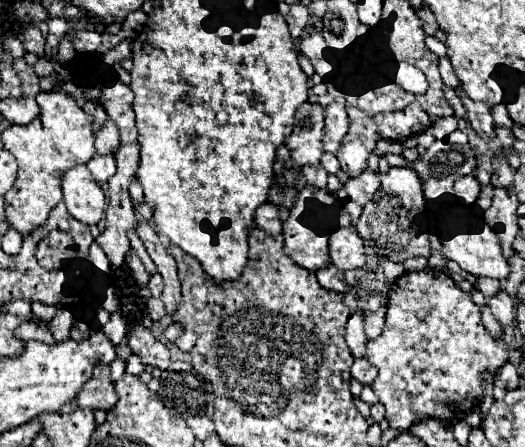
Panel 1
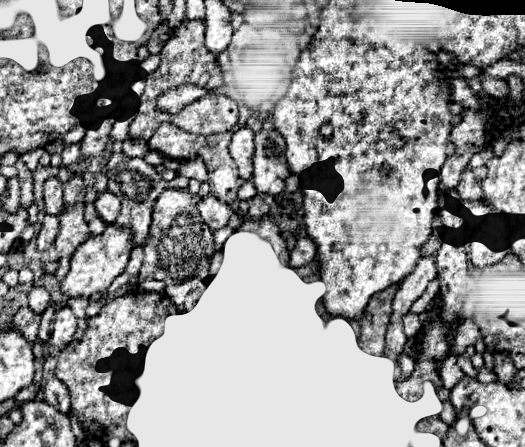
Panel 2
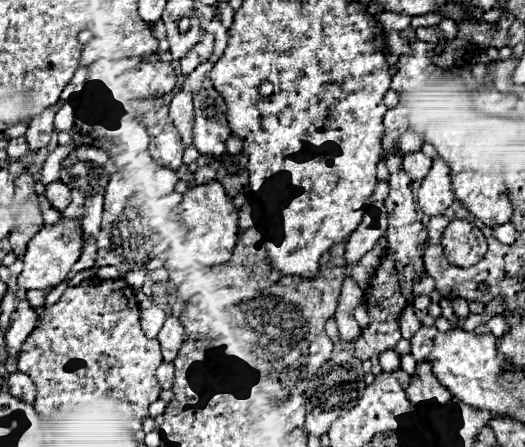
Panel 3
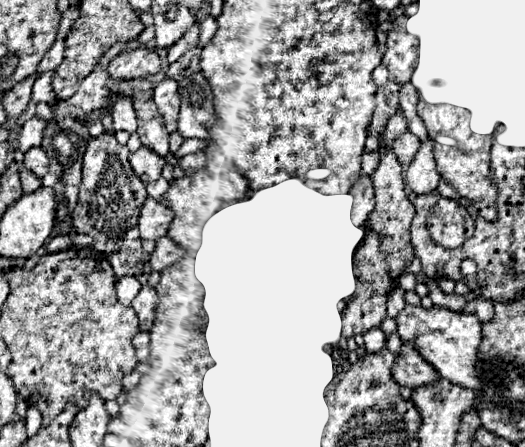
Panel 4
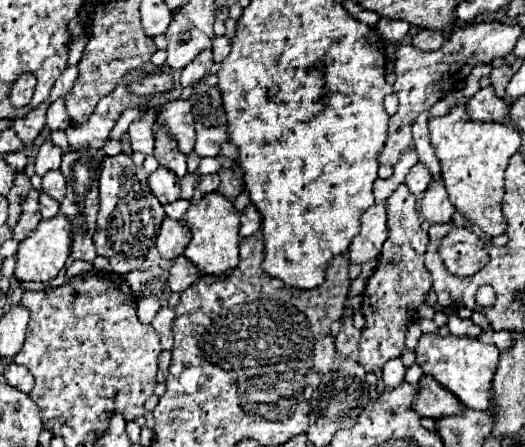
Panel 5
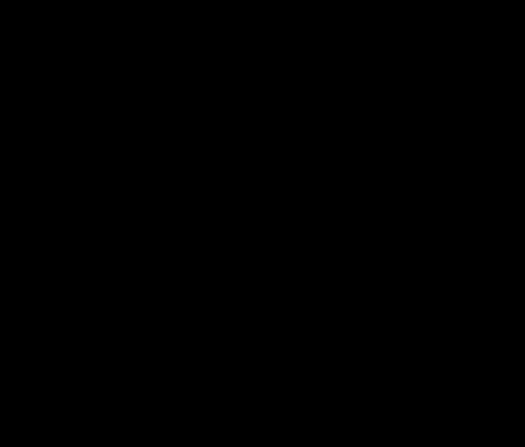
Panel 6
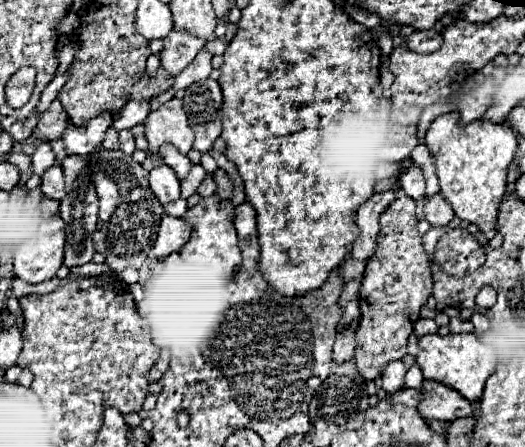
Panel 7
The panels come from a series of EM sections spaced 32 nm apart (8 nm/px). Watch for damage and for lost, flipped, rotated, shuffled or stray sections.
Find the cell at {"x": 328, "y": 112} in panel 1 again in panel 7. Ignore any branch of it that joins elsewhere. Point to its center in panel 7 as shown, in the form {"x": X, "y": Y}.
{"x": 170, "y": 124}

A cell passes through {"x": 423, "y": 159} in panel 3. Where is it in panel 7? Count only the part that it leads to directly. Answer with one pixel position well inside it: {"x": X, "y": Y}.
{"x": 413, "y": 182}

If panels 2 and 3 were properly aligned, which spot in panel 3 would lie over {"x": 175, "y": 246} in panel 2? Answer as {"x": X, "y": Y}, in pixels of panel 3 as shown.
{"x": 130, "y": 230}

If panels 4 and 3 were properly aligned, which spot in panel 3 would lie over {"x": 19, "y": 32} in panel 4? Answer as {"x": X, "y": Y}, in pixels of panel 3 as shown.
{"x": 37, "y": 65}

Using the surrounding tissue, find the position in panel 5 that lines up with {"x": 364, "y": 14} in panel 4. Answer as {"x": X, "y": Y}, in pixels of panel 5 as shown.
{"x": 374, "y": 45}

